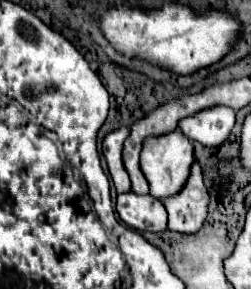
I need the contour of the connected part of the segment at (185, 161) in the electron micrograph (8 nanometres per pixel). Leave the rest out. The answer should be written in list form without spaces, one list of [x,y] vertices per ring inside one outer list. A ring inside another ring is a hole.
[[[174,129],[164,137],[148,137],[148,141],[144,141],[144,151],[140,153],[142,173],[150,183],[150,195],[154,195],[156,199],[164,199],[172,193],[178,193],[188,179],[192,163],[194,163],[192,143],[188,141],[188,137],[180,133],[180,129]]]

